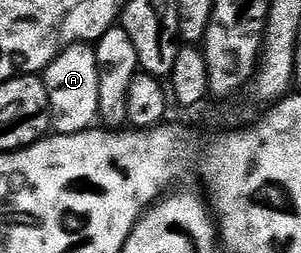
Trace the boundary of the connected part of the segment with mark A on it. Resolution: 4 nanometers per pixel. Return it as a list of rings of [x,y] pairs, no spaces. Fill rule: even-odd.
[[[87,43],[68,45],[59,52],[57,59],[44,69],[42,79],[47,84],[51,104],[51,129],[56,134],[73,135],[92,128],[99,116],[99,72],[97,55]]]

